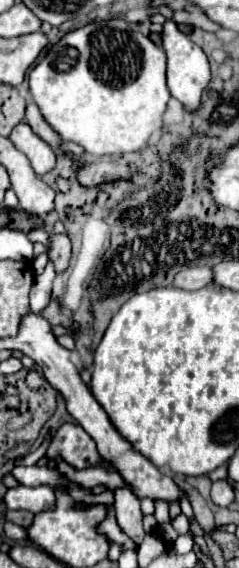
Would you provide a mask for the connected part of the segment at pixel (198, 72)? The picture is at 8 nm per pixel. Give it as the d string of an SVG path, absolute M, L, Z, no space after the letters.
M166 21L164 29L162 29L162 47L166 51L168 57L168 89L170 95L176 97L182 105L186 105L188 109L196 109L200 105L200 97L202 91L206 89L208 81L210 81L210 65L208 65L208 57L204 55L204 51L190 41L188 35L184 35L176 23Z

